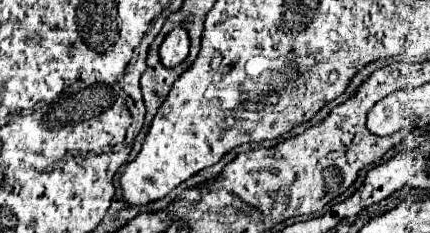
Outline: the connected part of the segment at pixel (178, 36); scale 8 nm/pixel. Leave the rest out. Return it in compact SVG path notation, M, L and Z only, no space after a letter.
M179 24L165 36L159 48L159 56L165 66L177 66L187 58L187 54L189 54L189 32L185 30L183 24Z

